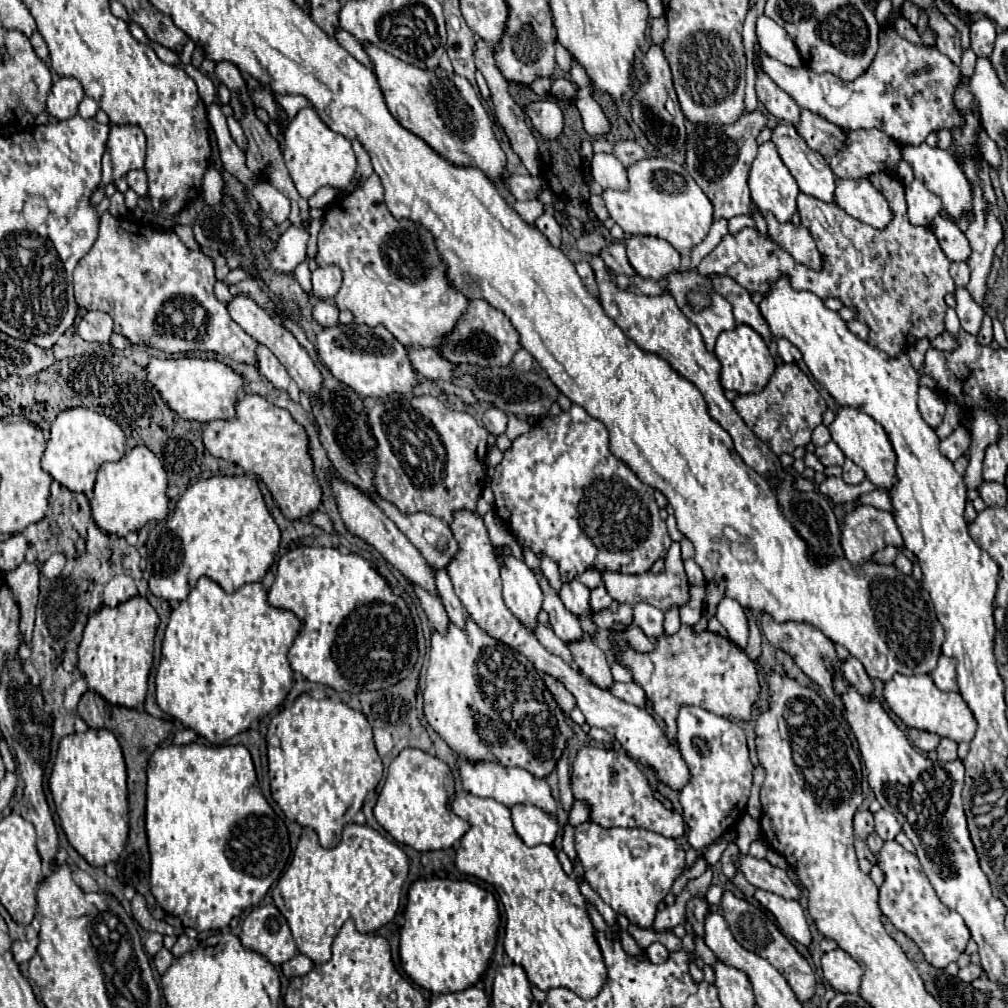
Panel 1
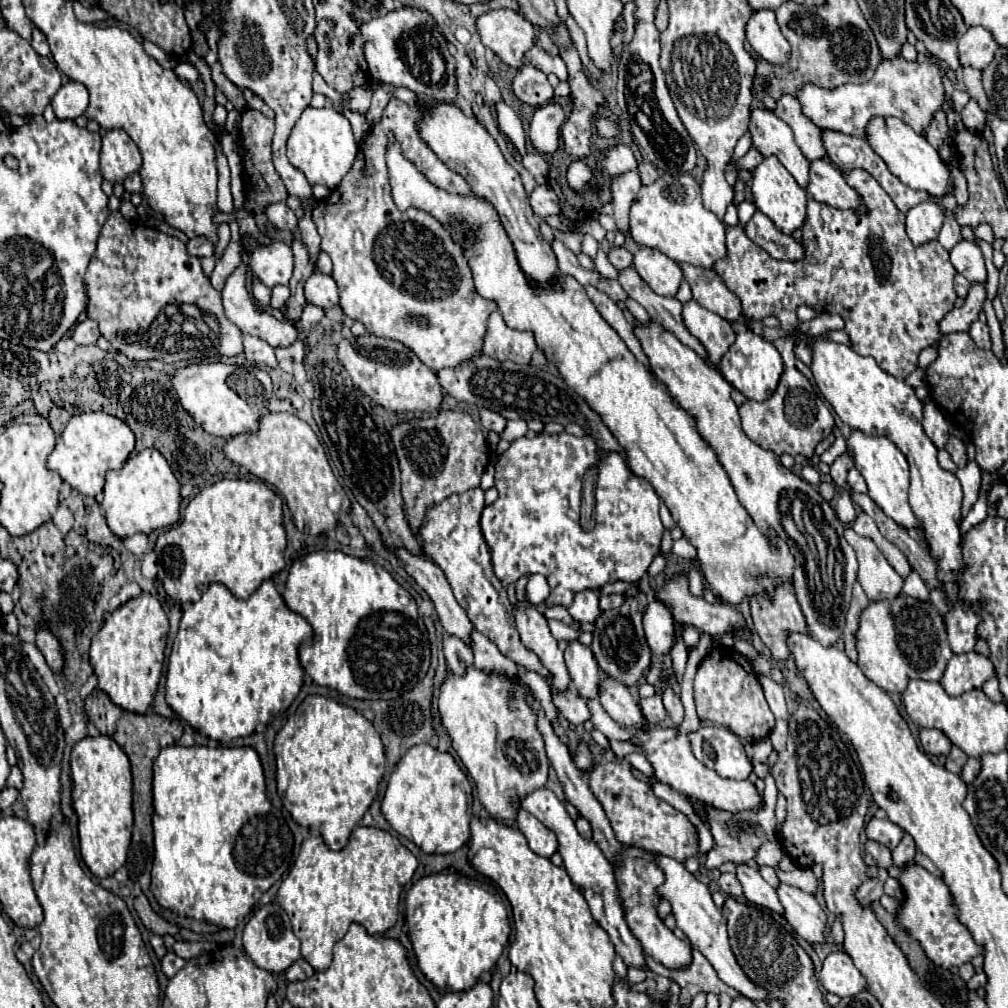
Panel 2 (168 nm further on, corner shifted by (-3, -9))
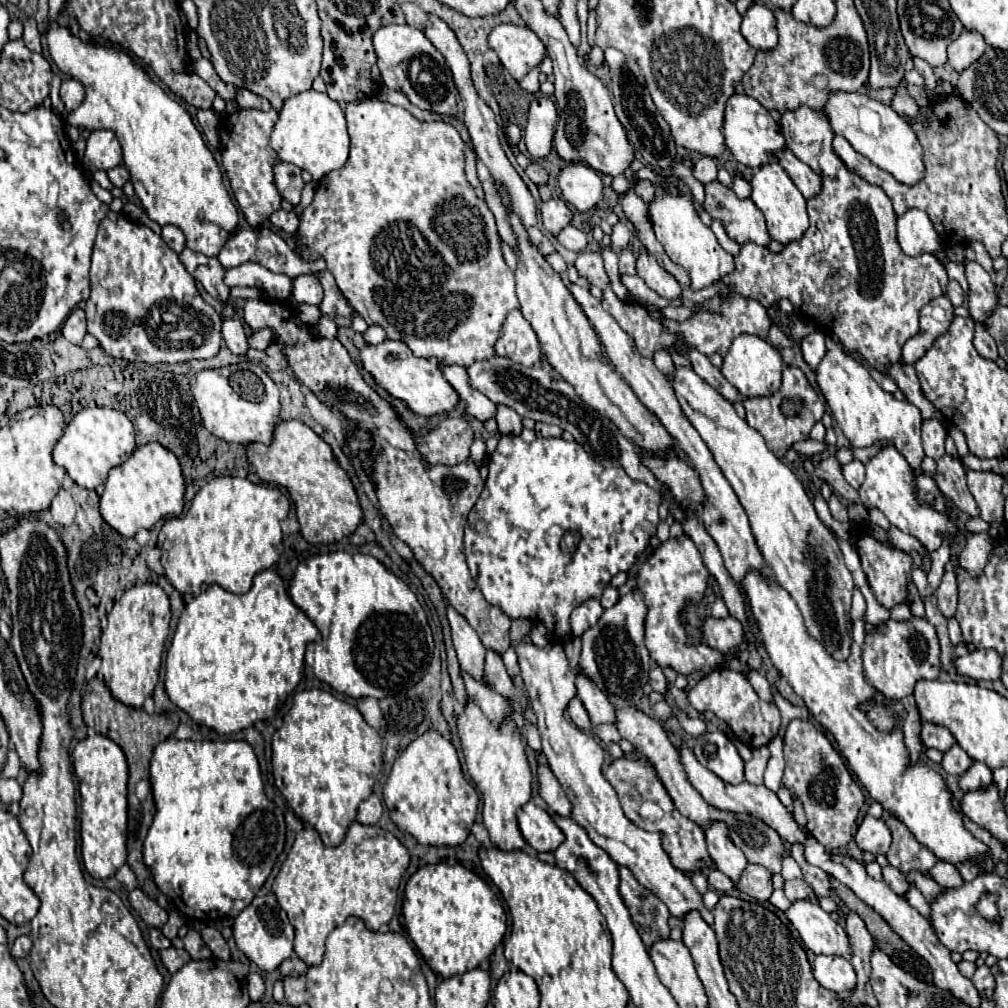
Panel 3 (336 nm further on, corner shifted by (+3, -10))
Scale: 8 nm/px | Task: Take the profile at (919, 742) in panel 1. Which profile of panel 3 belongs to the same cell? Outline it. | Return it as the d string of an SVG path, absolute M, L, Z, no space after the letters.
M923 722L921 742L923 742L925 748L935 748L939 752L947 752L955 744L955 738L947 728L931 724L931 722Z

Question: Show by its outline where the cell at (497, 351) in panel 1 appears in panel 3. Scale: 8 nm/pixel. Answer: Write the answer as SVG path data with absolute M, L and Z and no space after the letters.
M513 310L501 328L501 336L495 344L495 354L505 356L509 360L515 360L517 364L523 366L533 366L539 362L541 356L541 346L535 336L535 330L519 310Z

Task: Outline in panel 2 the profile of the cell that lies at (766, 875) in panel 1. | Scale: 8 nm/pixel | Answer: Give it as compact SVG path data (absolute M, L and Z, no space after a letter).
M785 883L777 889L779 901L785 907L787 923L811 945L825 945L827 941L827 913L821 909L813 895L807 895Z

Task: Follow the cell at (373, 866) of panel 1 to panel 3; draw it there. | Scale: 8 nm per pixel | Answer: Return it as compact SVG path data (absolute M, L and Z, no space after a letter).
M353 822L345 840L335 848L327 848L313 828L299 832L273 882L273 894L295 928L295 954L307 966L319 966L325 952L325 938L349 916L361 918L373 932L389 924L397 888L407 866L409 852L405 846L379 826L369 828Z

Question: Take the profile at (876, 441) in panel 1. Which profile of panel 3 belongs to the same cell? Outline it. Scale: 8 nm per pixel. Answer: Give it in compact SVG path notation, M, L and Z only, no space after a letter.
M893 446L881 448L873 458L869 458L865 462L865 482L859 488L859 496L861 496L861 500L867 508L881 510L895 528L899 528L899 530L915 536L917 540L921 540L925 548L937 550L939 544L941 544L939 532L943 532L945 536L957 534L957 524L951 518L951 510L945 512L945 514L939 514L939 512L935 512L927 506L917 504L917 500L913 496L913 476L917 478L919 494L927 502L931 502L939 494L939 488L937 488L935 480L931 476L923 474L923 472L911 472L907 460Z

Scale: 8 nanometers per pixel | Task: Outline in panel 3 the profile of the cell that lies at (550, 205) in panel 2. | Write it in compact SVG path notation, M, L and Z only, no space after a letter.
M551 198L541 204L541 222L543 222L545 230L551 234L555 234L555 232L559 232L559 228L565 228L567 224L571 224L571 218L573 218L573 214L561 198L557 198L557 200Z

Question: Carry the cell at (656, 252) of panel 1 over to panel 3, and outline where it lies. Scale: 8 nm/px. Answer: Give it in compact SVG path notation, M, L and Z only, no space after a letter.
M643 252L637 258L637 276L643 278L643 282L655 290L661 298L679 298L681 296L681 286L679 282L665 272L651 254Z

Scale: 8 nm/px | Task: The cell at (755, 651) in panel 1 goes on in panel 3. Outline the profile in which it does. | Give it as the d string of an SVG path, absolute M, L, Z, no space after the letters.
M771 688L771 692L773 692L773 700L775 700L775 706L779 708L779 712L781 712L781 718L783 718L783 724L781 724L781 730L787 726L787 722L791 722L791 720L795 720L795 718L801 718L801 720L805 720L807 716L809 716L809 712L807 710L803 710L803 708L799 708L799 706L793 706L791 702L787 702L779 692L777 692L777 688Z

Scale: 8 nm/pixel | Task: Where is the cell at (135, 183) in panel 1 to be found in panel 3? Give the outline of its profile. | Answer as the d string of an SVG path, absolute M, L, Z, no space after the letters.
M117 166L117 168L109 170L107 176L109 176L109 180L113 182L113 186L117 186L117 188L123 188L125 182L129 182L129 172L127 172L125 166Z

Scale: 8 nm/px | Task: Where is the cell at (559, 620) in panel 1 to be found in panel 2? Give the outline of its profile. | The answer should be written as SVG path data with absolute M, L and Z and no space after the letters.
M571 641L571 645L565 649L565 663L577 693L585 699L599 697L601 671L597 661L593 659L591 649L581 645L579 641Z

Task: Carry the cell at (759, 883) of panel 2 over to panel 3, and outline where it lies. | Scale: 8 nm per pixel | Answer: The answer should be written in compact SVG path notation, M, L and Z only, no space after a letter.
M713 824L705 832L705 838L707 838L707 848L709 848L709 856L713 860L713 866L717 870L721 870L725 876L729 876L731 882L737 886L741 880L741 874L747 866L747 858L731 842L727 826L725 824Z

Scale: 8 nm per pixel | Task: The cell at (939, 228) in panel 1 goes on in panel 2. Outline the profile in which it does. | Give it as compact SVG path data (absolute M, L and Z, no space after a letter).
M965 239L959 241L951 249L951 263L971 283L985 283L987 281L983 253L981 253L981 249L975 243L965 241Z

